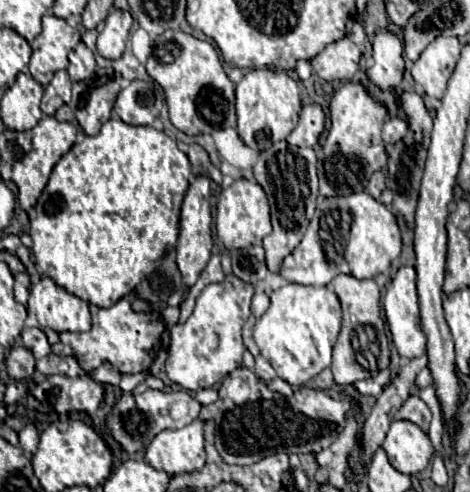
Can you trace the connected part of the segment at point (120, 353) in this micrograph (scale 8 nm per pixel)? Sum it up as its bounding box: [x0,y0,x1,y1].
[60,296,164,374]

